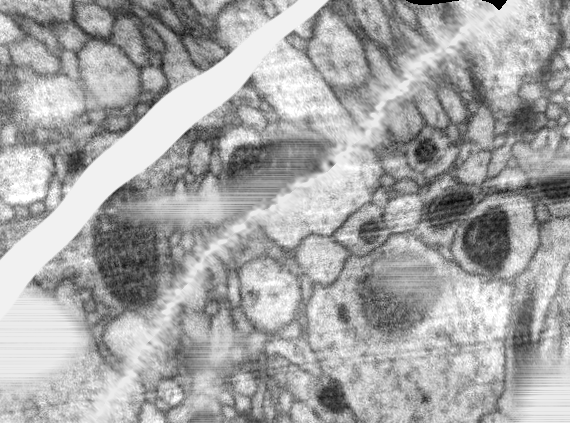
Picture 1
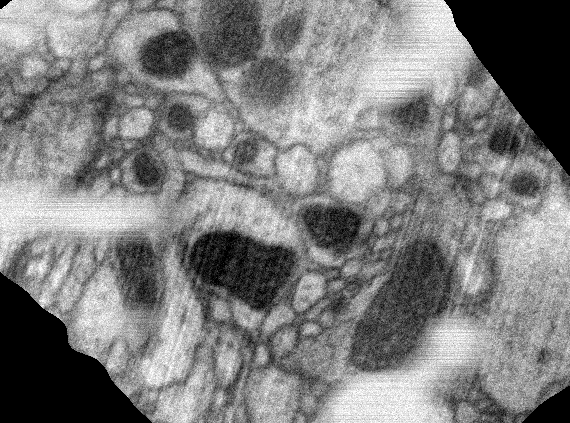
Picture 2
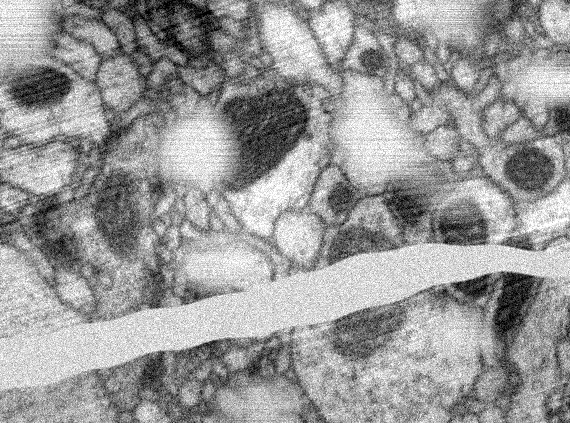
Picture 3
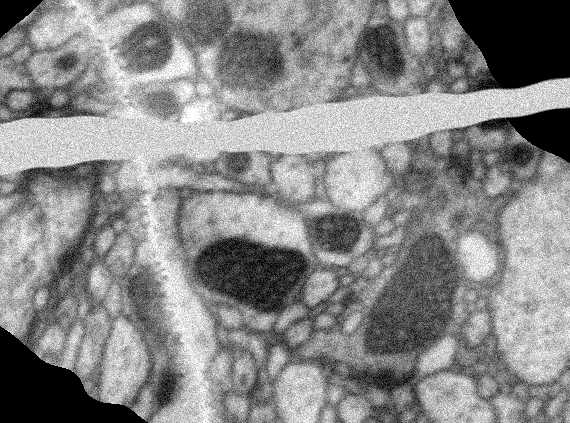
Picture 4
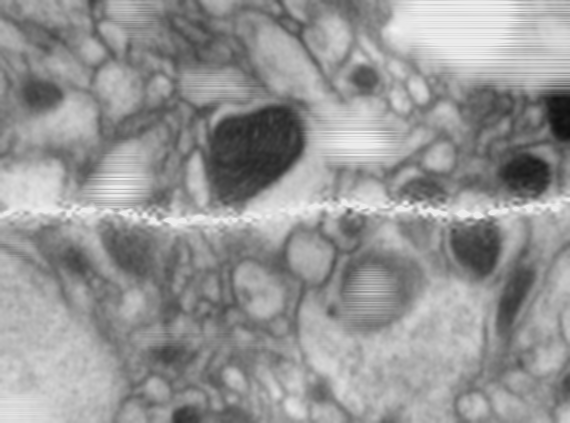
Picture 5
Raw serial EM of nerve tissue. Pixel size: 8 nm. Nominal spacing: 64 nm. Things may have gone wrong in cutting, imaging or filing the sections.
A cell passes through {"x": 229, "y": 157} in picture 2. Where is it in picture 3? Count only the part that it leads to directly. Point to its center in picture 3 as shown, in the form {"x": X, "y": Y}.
{"x": 334, "y": 198}

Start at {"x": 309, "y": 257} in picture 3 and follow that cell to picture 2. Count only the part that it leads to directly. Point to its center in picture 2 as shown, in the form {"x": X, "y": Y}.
{"x": 295, "y": 166}

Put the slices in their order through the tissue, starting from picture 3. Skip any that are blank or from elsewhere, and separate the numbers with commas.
3, 5, 1, 4, 2

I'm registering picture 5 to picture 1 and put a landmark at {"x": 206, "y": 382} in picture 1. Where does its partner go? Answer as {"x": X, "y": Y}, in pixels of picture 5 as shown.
{"x": 195, "y": 376}

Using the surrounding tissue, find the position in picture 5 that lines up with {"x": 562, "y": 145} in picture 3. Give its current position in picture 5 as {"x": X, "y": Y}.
{"x": 555, "y": 150}

